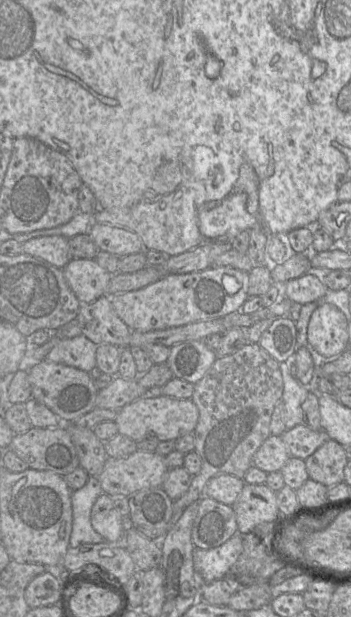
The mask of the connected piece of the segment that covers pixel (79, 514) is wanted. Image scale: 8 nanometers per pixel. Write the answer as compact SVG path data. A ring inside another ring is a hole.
M90 475L82 488L71 492L72 531L69 540L70 547L77 547L81 544L98 544L105 541L91 524L92 507L102 493L98 477Z

